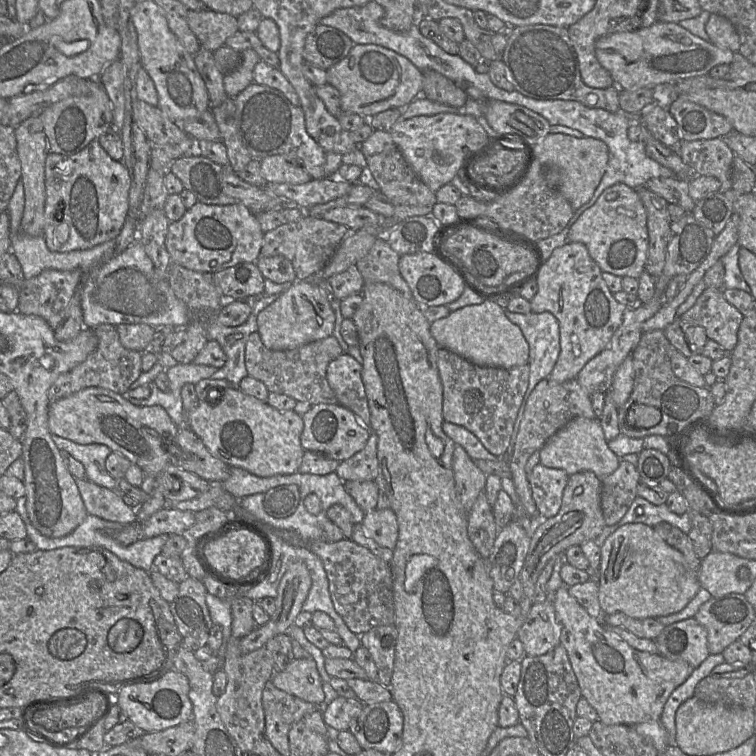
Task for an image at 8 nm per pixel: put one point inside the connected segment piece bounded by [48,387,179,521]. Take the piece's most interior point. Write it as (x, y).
(92, 415)

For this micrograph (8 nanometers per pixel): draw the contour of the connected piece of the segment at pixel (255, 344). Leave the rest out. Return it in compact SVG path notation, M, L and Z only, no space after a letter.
M254 332L245 345L245 367L248 376L261 381L270 393L284 394L311 405L335 404L337 398L328 384L326 371L329 363L342 353L341 345L333 335L292 350L274 351L265 347L259 334Z

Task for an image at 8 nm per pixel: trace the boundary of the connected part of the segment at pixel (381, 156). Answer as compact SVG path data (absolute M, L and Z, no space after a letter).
M374 130L358 147L366 159L367 167L379 185L379 191L395 208L394 216L384 217L385 219L389 222L400 222L412 216L432 215L433 206L437 202L435 193L412 171L394 143L390 132Z

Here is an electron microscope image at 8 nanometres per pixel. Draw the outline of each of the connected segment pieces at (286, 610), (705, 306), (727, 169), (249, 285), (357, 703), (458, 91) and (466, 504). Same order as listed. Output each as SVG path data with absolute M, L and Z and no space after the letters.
M292 563L283 575L276 599L276 612L265 624L258 626L240 639L243 654L255 651L272 637L286 633L295 624L295 618L302 611L302 605L311 588L311 576L305 563Z
M714 287L706 288L679 320L702 326L708 339L716 341L727 353L731 353L738 342L738 330L744 315L725 299L722 290Z
M724 138L682 141L679 155L696 175L713 176L724 187L730 187L735 153Z
M239 263L213 274L213 281L226 298L243 300L264 293L262 273L255 263Z
M339 696L326 706L320 705L320 710L325 724L341 731L349 730L351 721L361 713L364 705L357 697Z
M434 70L422 71L422 96L440 104L461 107L468 100L466 92Z
M457 444L452 467L457 495L463 508L469 512L478 495L485 489L487 475L476 466L465 449Z

